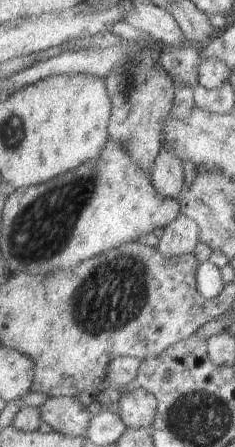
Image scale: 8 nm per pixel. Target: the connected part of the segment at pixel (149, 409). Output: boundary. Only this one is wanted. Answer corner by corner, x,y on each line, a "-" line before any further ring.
136,385
134,390
120,393
118,408
128,428
144,428
149,431
157,416
157,397

